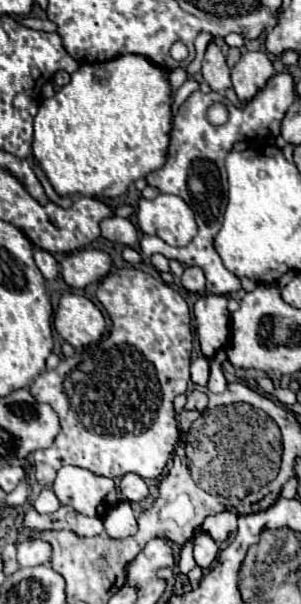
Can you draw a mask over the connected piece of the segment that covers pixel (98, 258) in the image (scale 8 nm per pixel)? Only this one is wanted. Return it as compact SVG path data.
M81 250L77 254L67 256L61 262L61 274L65 282L73 288L85 288L109 274L113 266L113 260L103 250Z

